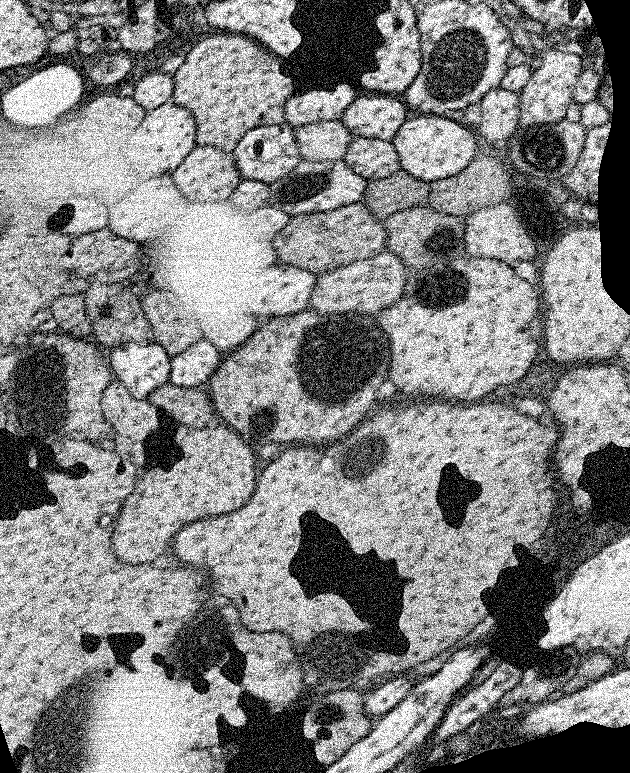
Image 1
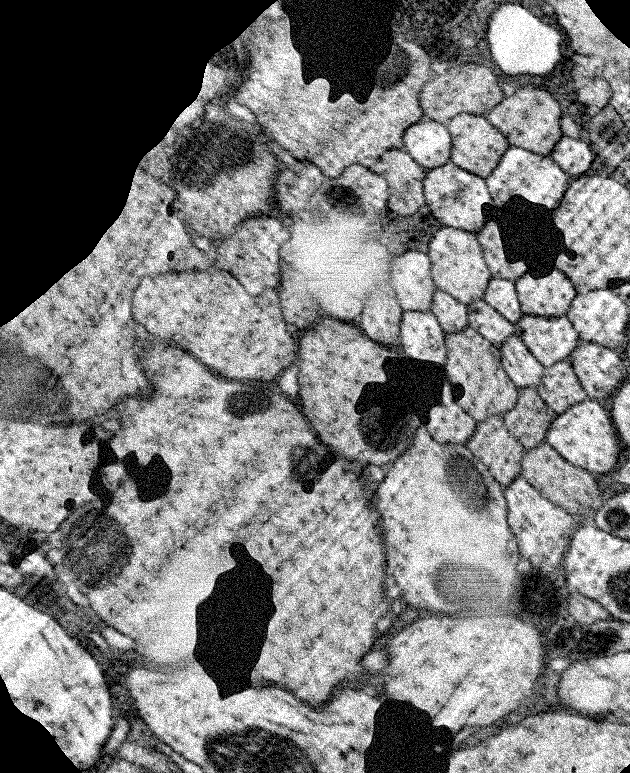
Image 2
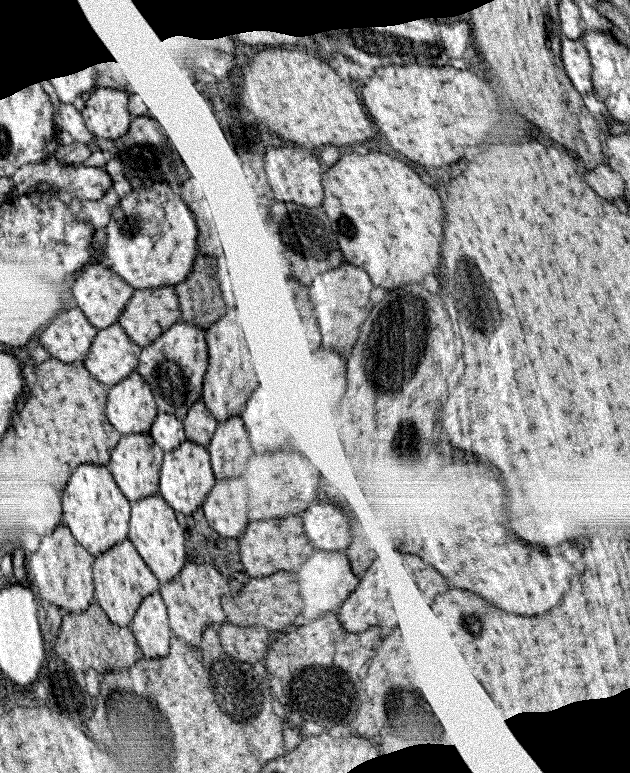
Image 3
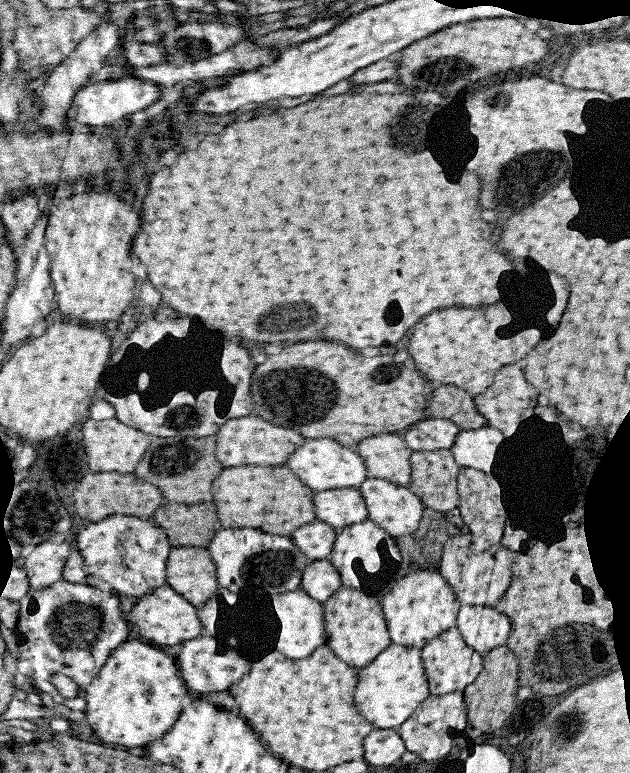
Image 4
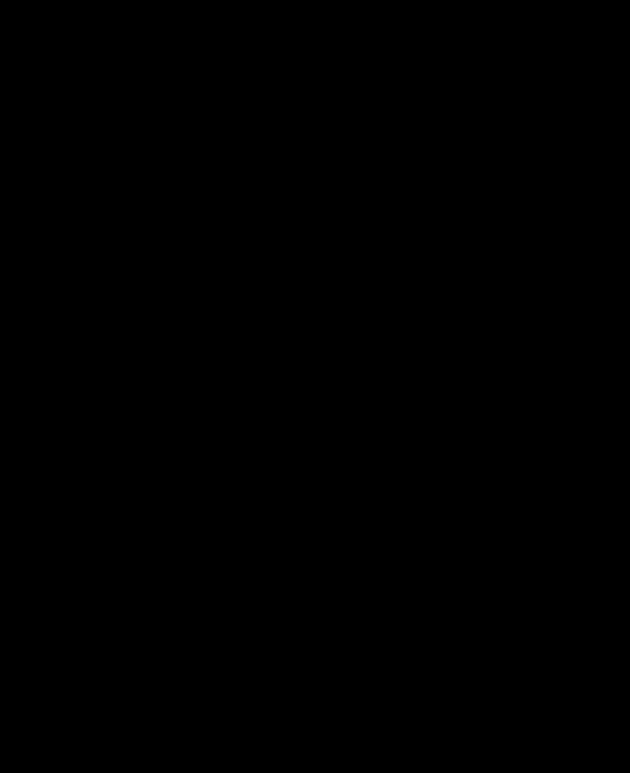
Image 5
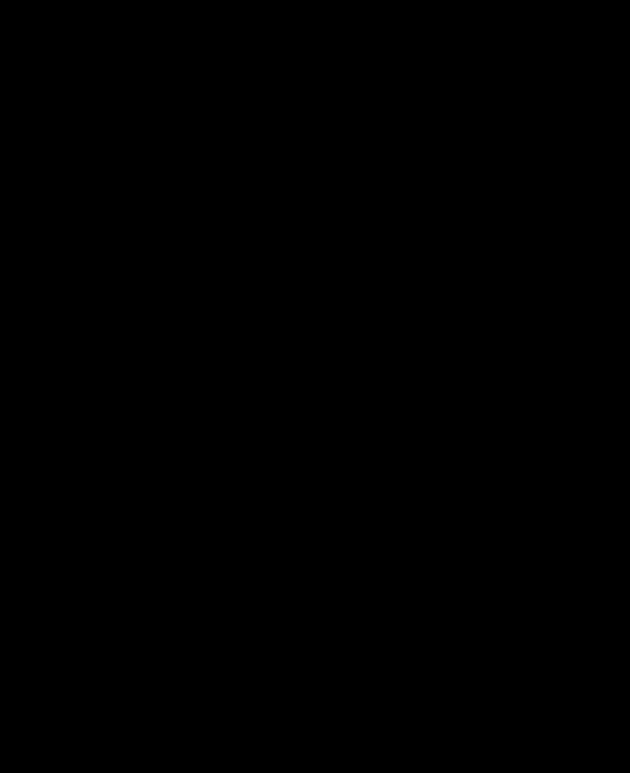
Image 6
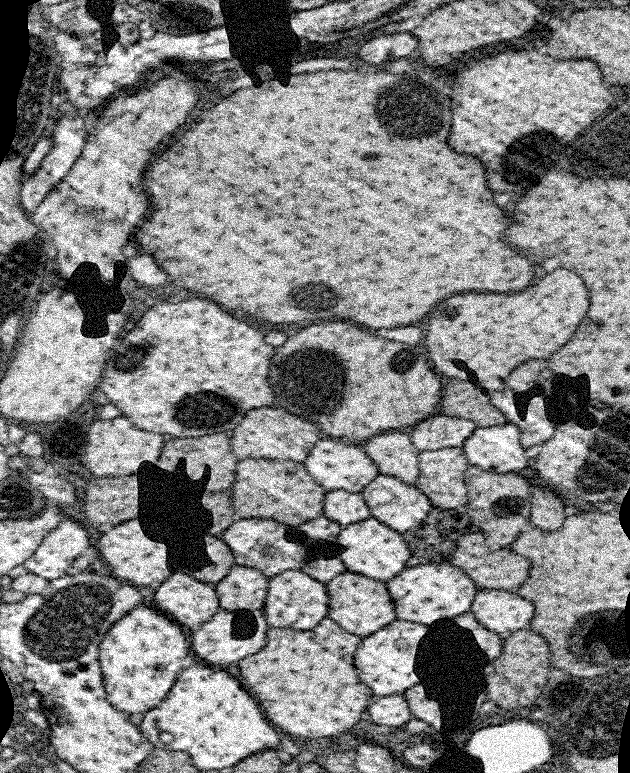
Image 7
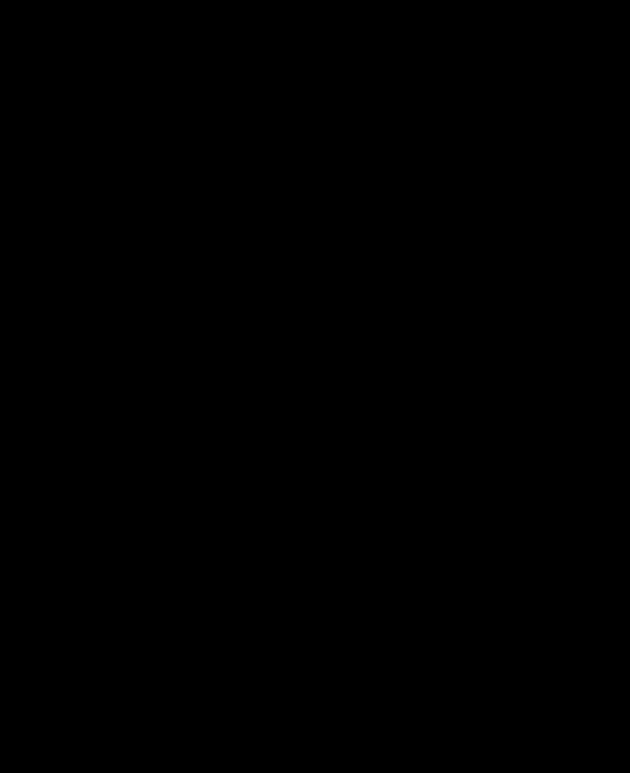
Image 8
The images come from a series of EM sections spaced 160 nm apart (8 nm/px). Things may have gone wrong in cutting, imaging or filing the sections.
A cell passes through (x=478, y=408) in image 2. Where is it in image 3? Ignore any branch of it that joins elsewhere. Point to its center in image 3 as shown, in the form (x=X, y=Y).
(x=235, y=353)

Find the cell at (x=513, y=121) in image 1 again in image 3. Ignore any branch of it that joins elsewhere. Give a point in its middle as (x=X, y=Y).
(x=88, y=183)

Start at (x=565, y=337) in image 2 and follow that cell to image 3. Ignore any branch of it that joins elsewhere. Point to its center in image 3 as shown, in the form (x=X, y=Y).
(x=112, y=359)

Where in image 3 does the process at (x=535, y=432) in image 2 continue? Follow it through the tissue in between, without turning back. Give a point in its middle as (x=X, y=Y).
(x=199, y=292)

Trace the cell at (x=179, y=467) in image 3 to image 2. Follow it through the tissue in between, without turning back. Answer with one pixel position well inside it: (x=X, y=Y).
(x=458, y=267)

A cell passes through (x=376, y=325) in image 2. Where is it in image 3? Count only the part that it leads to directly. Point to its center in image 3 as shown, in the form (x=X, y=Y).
(x=281, y=487)

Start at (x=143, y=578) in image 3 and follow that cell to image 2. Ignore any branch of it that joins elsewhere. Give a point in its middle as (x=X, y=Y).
(x=478, y=146)

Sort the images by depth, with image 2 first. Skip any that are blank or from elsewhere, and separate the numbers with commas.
2, 7, 1, 4, 3

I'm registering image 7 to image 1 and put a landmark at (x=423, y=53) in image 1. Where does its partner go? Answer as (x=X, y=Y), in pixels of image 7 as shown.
(x=101, y=649)

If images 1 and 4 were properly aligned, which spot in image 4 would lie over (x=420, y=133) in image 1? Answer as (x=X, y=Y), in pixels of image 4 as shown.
(x=140, y=572)

